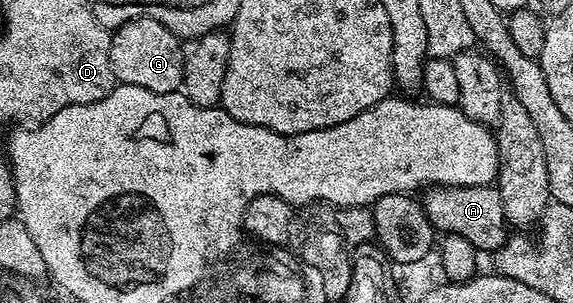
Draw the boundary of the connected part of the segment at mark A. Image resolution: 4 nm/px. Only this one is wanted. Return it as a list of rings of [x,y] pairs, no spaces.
[[[436,185],[424,190],[425,197],[420,198],[427,219],[434,230],[442,234],[463,235],[478,251],[496,251],[507,240],[507,222],[500,191],[492,185]]]

